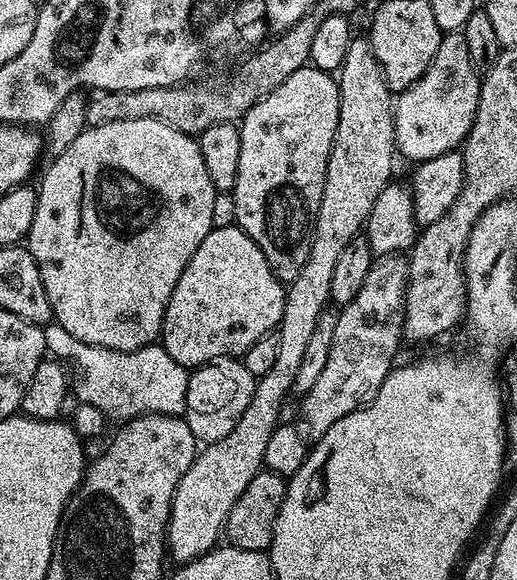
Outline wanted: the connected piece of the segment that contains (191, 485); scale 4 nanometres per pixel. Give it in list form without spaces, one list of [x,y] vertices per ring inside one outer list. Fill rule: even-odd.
[[[355,36],[348,47],[348,55],[344,59],[340,72],[336,77],[338,83],[338,98],[340,99],[340,115],[334,136],[334,146],[328,159],[326,168],[326,182],[324,195],[320,199],[320,211],[314,221],[314,234],[312,247],[308,251],[308,259],[304,267],[300,267],[300,275],[289,282],[284,303],[282,324],[278,326],[280,335],[280,355],[276,364],[268,375],[257,378],[257,389],[254,398],[248,403],[247,410],[240,416],[236,427],[218,442],[207,444],[195,457],[192,467],[180,479],[174,492],[172,507],[170,508],[170,522],[166,528],[166,547],[175,562],[185,563],[203,557],[219,544],[226,528],[226,520],[240,495],[244,495],[244,487],[252,483],[257,473],[263,472],[265,452],[268,441],[273,437],[273,431],[280,424],[278,416],[282,413],[282,400],[291,396],[296,371],[300,371],[300,359],[304,359],[304,350],[308,347],[308,339],[312,339],[312,331],[316,331],[316,319],[320,319],[322,310],[327,308],[330,301],[330,288],[332,287],[332,270],[336,268],[336,258],[340,251],[352,243],[354,237],[363,232],[368,215],[372,211],[372,203],[384,191],[386,185],[391,184],[394,173],[394,157],[396,146],[394,143],[394,102],[390,85],[384,79],[380,63],[374,57],[374,51],[365,36]]]

